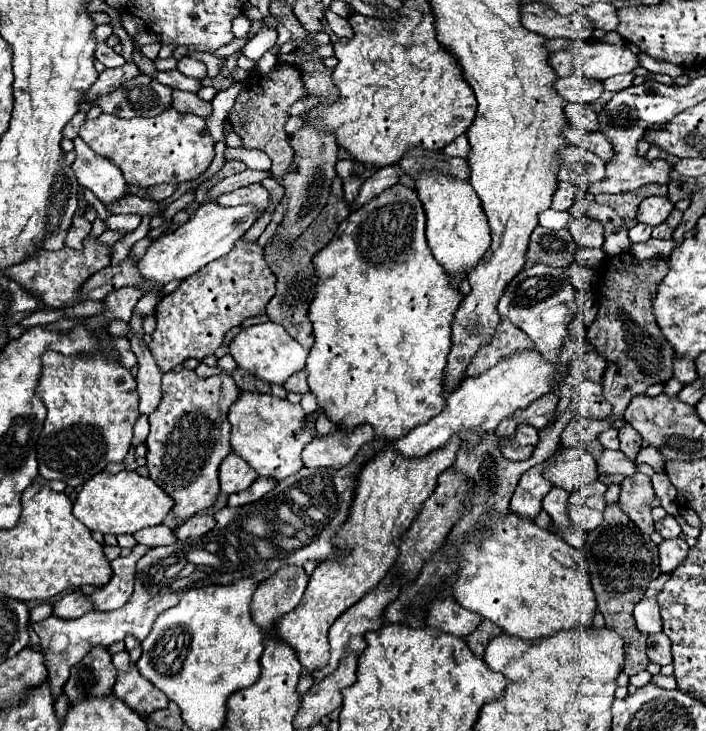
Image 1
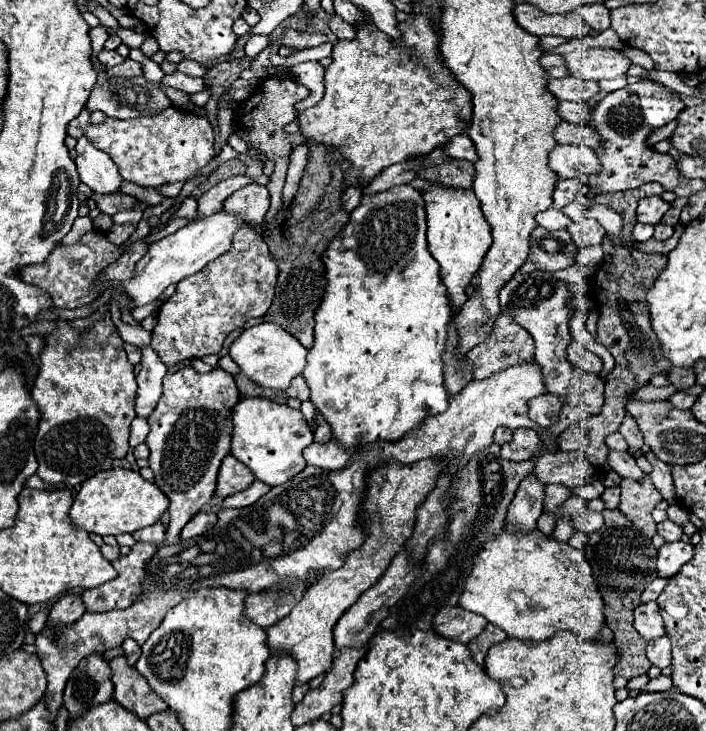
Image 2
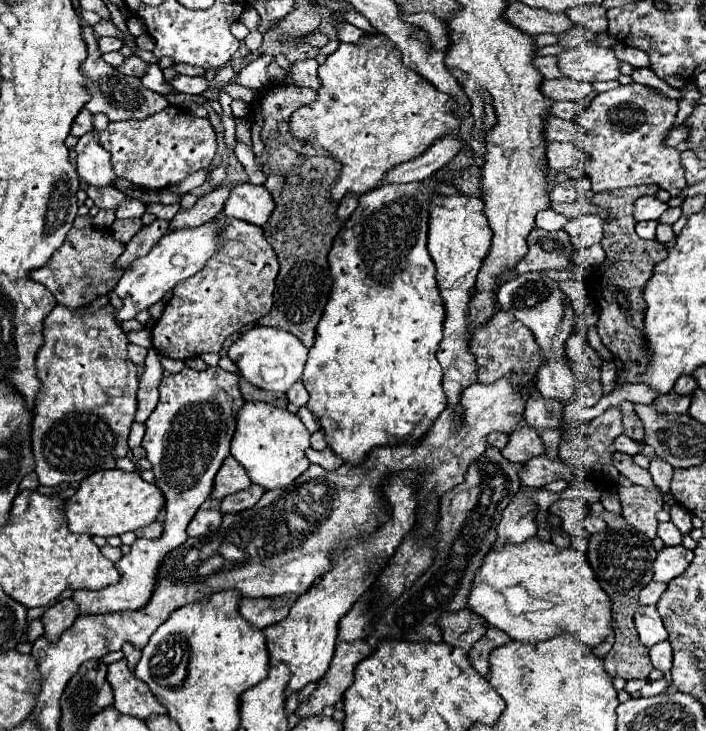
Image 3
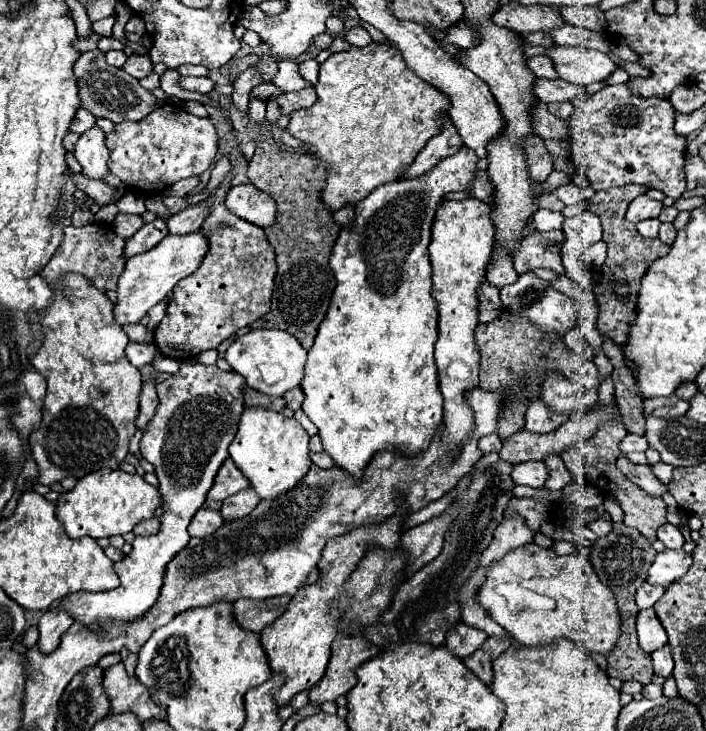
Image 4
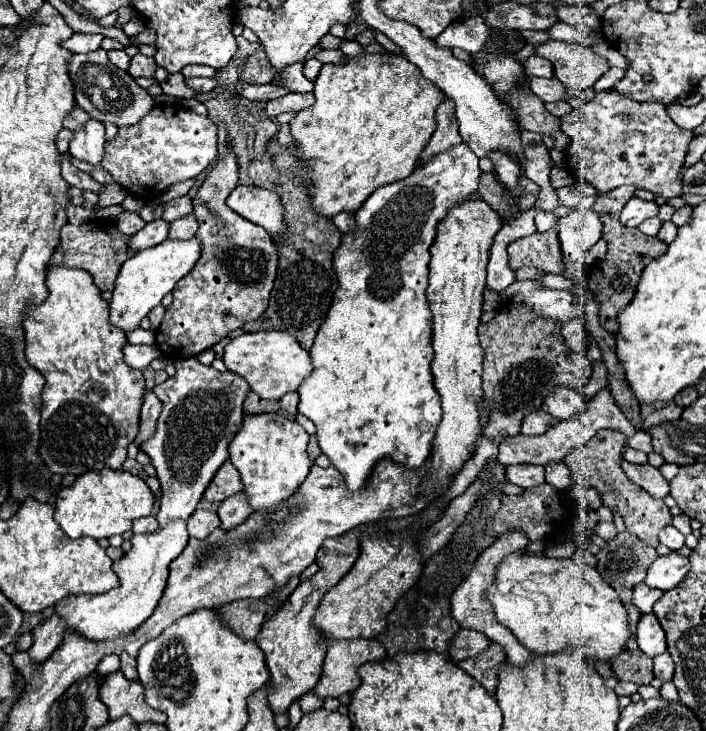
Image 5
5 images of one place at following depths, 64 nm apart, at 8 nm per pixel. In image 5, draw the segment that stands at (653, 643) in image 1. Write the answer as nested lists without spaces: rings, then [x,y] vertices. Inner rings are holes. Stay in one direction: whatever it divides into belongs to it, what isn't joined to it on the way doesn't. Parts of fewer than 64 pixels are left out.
[[[662,652],[660,656],[654,658],[654,676],[660,678],[662,682],[672,680],[672,676],[674,676],[674,662],[672,662],[668,652]]]

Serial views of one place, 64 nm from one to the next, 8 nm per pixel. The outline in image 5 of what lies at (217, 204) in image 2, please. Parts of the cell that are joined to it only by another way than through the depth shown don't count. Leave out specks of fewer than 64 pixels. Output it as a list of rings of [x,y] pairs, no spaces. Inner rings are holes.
[[[194,212],[170,222],[170,236],[168,238],[178,238],[178,240],[186,240],[192,238],[198,230],[198,220],[194,216]]]

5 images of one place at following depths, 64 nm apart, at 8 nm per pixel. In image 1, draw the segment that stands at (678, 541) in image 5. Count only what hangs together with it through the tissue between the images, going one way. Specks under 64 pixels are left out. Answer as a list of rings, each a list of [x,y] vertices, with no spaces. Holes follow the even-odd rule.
[[[664,516],[662,520],[656,522],[656,532],[660,532],[662,538],[678,538],[682,534],[682,528],[680,528],[676,518]]]

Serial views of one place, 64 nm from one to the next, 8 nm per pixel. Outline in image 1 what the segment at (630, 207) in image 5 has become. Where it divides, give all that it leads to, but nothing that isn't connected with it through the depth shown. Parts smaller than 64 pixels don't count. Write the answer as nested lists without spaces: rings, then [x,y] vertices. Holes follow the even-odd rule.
[[[668,196],[644,198],[638,208],[638,222],[648,226],[658,226],[668,218],[672,210],[674,210],[674,204],[668,200]]]

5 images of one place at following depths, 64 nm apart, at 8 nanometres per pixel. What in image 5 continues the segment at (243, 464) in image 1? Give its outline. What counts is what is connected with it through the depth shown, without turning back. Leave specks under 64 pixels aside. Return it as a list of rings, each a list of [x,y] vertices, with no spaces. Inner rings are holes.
[[[226,460],[220,470],[216,472],[216,476],[212,478],[212,484],[208,486],[208,490],[204,492],[204,498],[208,502],[222,502],[228,496],[234,496],[242,490],[242,482],[240,482],[240,474],[238,470],[232,466],[230,460]]]

